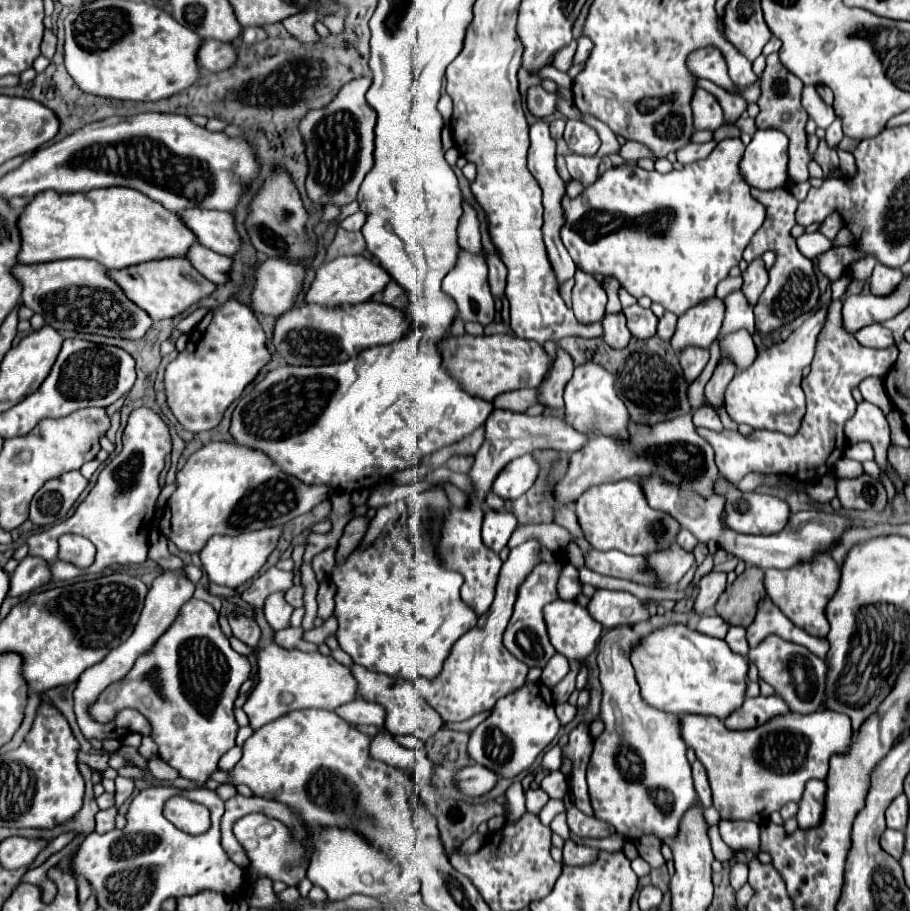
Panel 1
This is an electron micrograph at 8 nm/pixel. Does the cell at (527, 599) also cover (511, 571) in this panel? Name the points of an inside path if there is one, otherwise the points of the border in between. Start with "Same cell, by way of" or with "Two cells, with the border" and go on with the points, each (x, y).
Two cells, with the border (505, 632), (505, 628), (512, 618), (516, 599), (518, 599), (518, 591), (522, 583), (543, 562)

